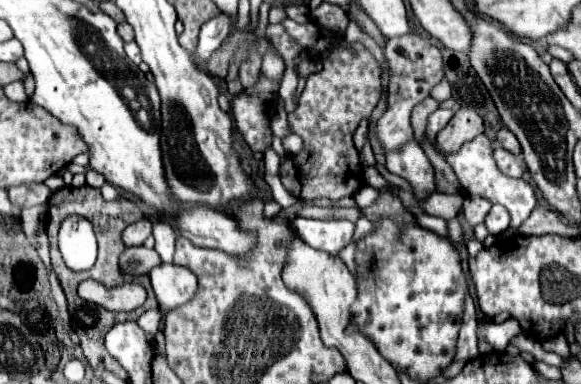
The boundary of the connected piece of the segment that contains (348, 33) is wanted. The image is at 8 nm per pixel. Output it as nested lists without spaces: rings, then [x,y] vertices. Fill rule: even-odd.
[[[350,19],[349,26],[345,31],[345,38],[348,43],[359,42],[363,44],[374,56],[374,58],[380,64],[382,69],[381,73],[381,81],[383,81],[383,68],[384,68],[384,54],[380,47],[377,45],[375,40],[371,38],[369,35],[365,34],[356,24],[354,20]]]

